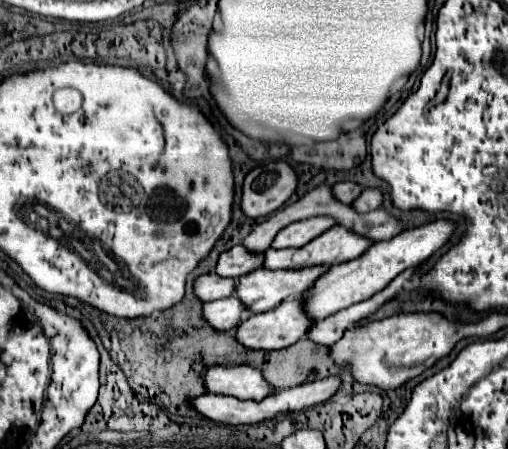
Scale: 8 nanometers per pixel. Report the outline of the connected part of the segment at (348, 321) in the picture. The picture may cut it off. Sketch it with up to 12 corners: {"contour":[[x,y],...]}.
{"contour":[[400,273],[388,287],[322,321],[308,339],[332,347],[342,333],[384,301],[392,299],[414,275]]}

